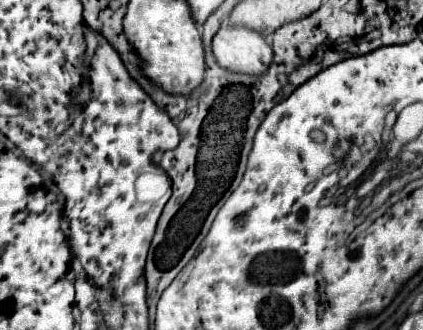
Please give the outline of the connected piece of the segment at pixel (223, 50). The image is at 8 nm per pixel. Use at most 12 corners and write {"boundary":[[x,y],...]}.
{"boundary":[[221,27],[215,61],[233,73],[263,75],[271,45],[253,29]]}

